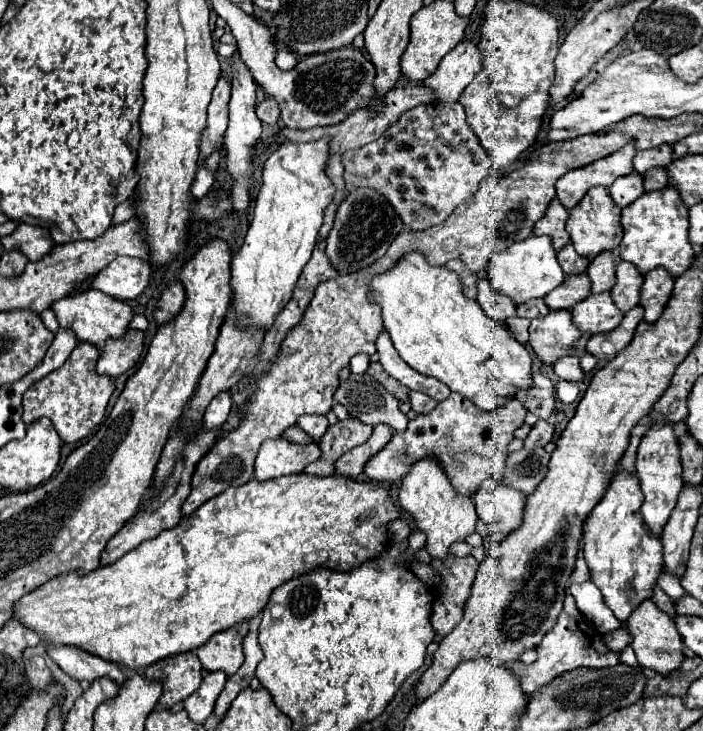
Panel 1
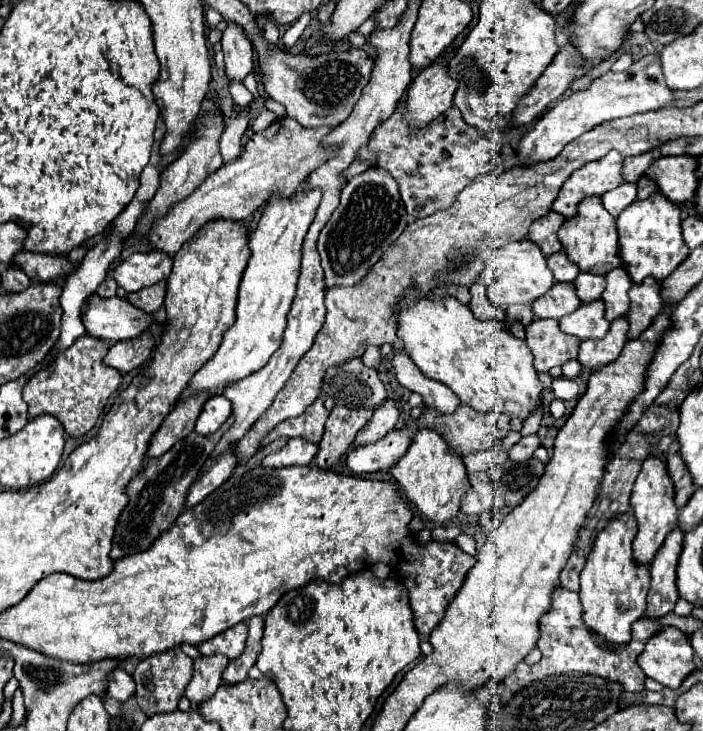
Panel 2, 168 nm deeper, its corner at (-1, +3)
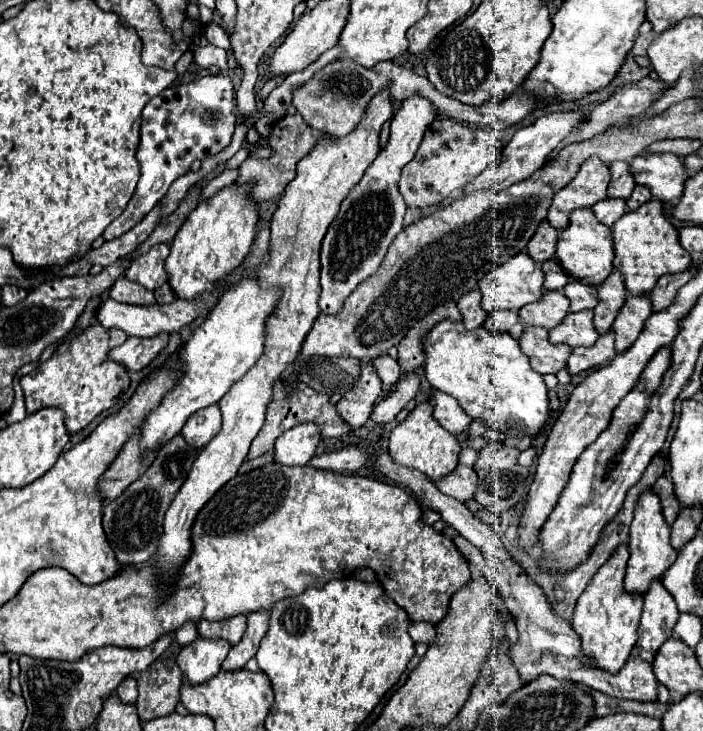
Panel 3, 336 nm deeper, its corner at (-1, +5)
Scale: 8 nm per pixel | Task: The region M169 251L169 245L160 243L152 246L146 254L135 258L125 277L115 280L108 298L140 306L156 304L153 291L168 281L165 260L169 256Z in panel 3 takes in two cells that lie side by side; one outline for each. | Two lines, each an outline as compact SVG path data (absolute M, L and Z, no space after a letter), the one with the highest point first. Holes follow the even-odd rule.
M164 243L152 246L146 254L133 260L124 278L139 283L151 291L157 290L168 281L165 260L169 256L169 251L169 245Z
M124 277L115 280L109 290L108 298L121 303L140 306L156 304L156 297L153 291Z

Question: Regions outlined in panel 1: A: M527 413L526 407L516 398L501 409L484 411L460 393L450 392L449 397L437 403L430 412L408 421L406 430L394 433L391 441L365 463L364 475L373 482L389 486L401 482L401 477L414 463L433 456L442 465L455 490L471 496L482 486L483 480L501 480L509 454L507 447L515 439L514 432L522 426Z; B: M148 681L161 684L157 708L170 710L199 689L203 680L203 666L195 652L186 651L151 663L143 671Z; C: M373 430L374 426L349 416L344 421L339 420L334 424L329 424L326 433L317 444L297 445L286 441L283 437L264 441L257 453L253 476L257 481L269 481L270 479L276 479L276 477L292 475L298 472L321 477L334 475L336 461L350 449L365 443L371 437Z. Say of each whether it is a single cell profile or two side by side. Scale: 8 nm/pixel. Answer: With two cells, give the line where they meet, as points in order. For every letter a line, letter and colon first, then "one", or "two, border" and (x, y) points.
A: one
B: one
C: two, border (317, 443), (320, 455), (304, 471)

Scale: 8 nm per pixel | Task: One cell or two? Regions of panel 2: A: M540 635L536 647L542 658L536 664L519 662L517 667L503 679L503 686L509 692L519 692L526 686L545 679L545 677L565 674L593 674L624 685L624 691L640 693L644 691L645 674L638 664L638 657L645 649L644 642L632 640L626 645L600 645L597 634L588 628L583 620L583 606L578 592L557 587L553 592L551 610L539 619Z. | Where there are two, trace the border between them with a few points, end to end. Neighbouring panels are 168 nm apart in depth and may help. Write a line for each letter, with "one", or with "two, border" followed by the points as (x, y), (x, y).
A: one

